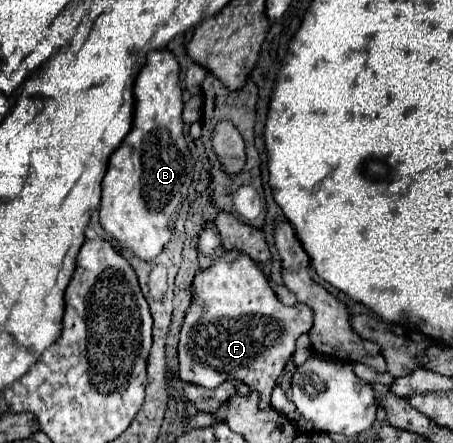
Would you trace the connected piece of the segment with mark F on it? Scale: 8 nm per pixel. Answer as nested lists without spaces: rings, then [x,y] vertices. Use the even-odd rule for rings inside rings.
[[[223,252],[209,268],[195,274],[191,288],[191,304],[177,346],[179,378],[203,388],[235,378],[259,394],[259,410],[269,408],[277,378],[295,352],[295,340],[311,330],[311,308],[283,306],[257,264],[241,252]]]

